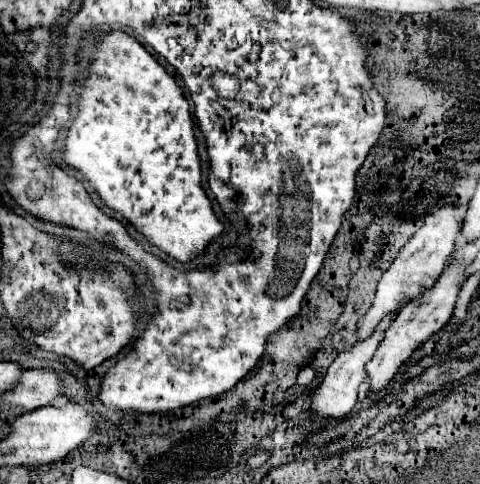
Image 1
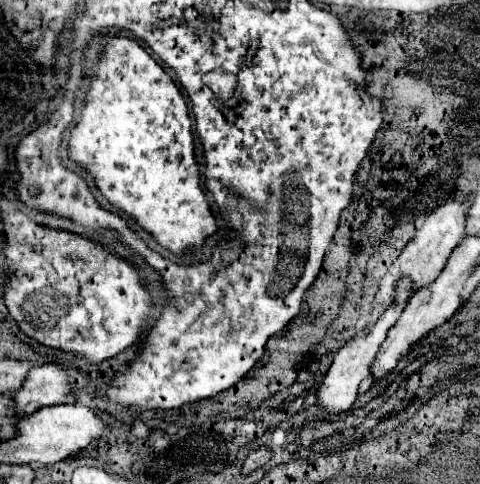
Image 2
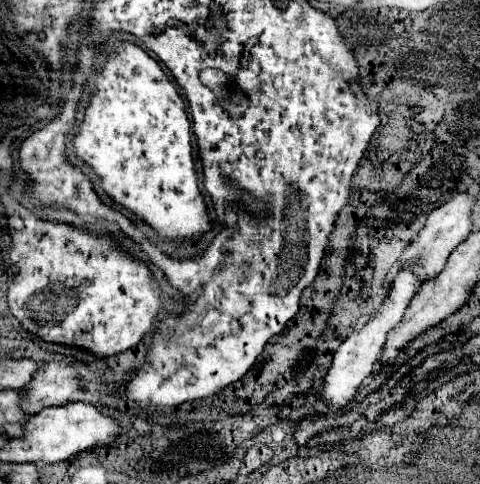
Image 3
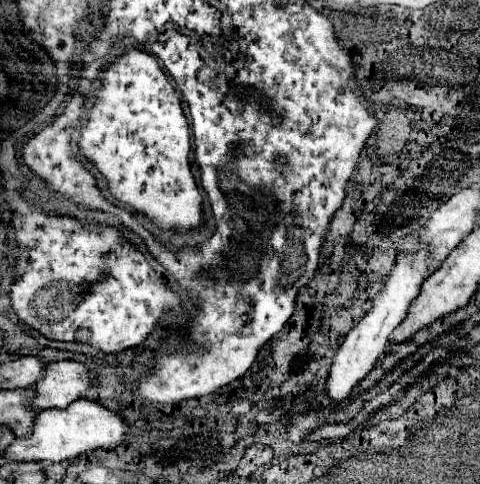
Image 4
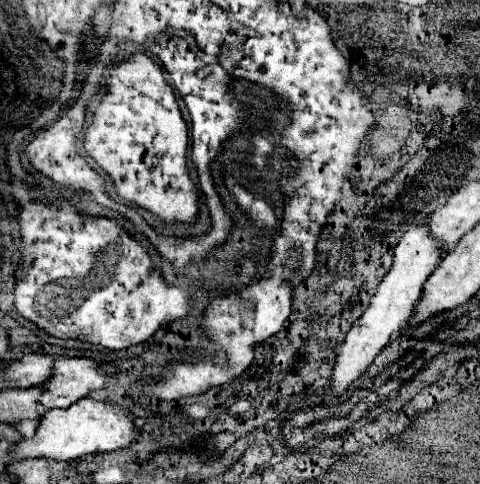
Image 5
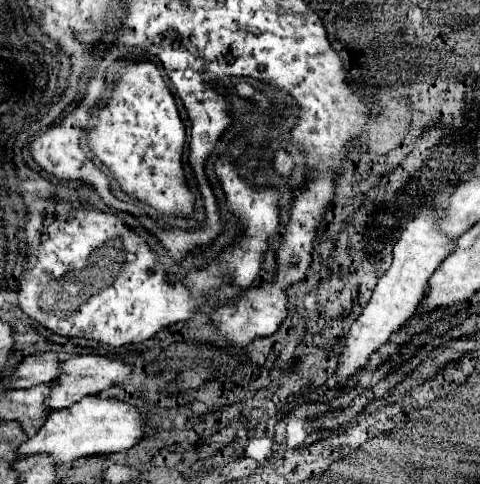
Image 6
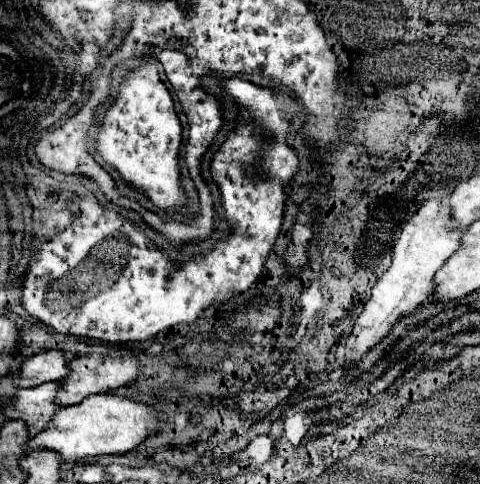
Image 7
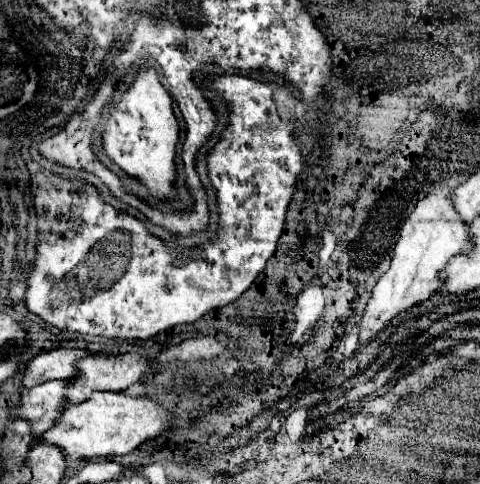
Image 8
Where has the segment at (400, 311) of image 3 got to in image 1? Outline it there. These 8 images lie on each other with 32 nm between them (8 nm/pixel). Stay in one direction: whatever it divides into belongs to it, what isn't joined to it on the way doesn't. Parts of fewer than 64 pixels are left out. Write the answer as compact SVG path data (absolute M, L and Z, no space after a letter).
M388 312L388 316L384 316L384 318L380 320L380 324L376 326L376 330L372 332L370 338L366 338L366 340L356 340L348 350L342 350L342 352L334 358L334 362L330 364L330 368L328 368L328 372L326 372L326 376L324 376L324 380L322 380L322 384L320 384L320 386L316 388L316 392L314 392L312 410L314 410L318 416L324 416L324 418L342 418L342 416L348 416L348 414L350 414L350 410L354 408L354 404L356 404L356 400L358 400L358 386L360 386L360 382L368 376L368 374L366 374L366 364L368 364L368 360L372 360L372 356L374 356L378 344L384 340L384 332L386 332L384 328L388 328L388 326L394 322L394 318L396 318L396 314Z

